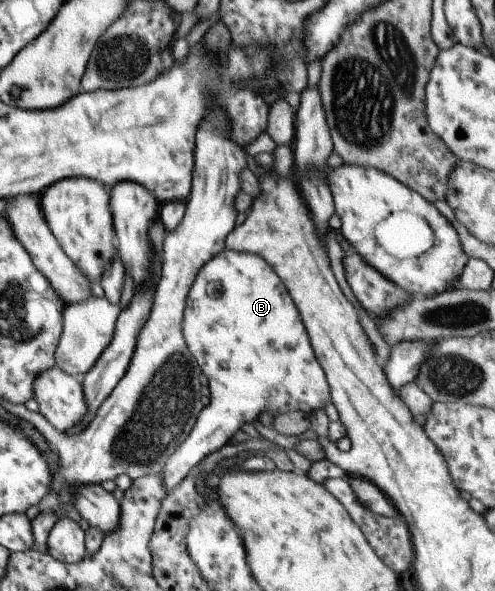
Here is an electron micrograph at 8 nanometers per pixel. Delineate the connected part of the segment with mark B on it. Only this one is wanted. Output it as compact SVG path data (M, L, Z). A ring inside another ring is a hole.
M225 249L208 261L188 292L182 333L192 357L208 378L210 402L200 411L190 435L162 469L162 483L167 493L178 487L202 459L228 444L242 425L254 422L263 412L271 412L273 418L290 411L310 415L318 409L326 409L331 401L326 374L314 359L315 353L298 308L280 277L260 255Z

